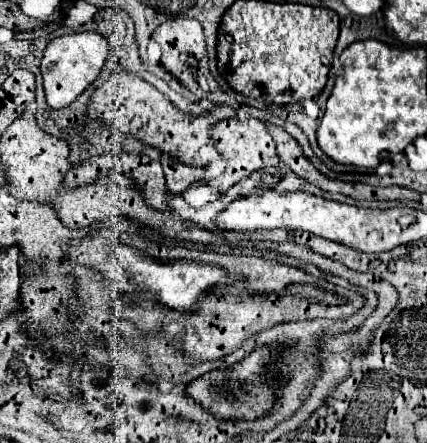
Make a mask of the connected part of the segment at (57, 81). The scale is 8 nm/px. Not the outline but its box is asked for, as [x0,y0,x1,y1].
[41,32,109,108]

